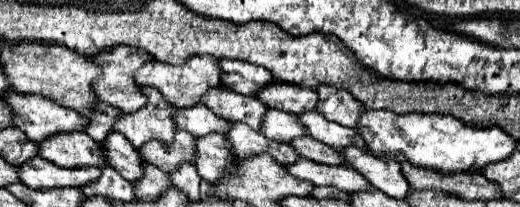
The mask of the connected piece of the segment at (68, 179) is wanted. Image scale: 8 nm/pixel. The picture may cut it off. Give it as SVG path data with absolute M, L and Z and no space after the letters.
M36 156L34 160L28 160L20 166L20 178L22 184L46 190L46 188L80 188L86 186L102 176L100 168L58 168L56 164L50 164L48 160Z

